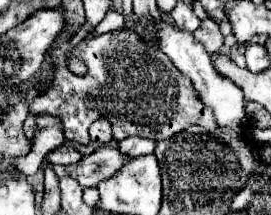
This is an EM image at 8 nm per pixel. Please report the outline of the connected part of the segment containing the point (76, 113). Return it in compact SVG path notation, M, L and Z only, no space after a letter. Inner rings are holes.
M129 28L81 40L77 46L61 44L51 50L51 58L57 66L53 82L31 102L31 114L57 114L67 140L89 144L89 126L103 116L111 120L113 140L117 142L129 136L165 140L193 124L207 130L217 128L211 110L201 106L189 78L157 46L149 46ZM67 56L83 60L87 72L83 76L73 74L65 64Z

